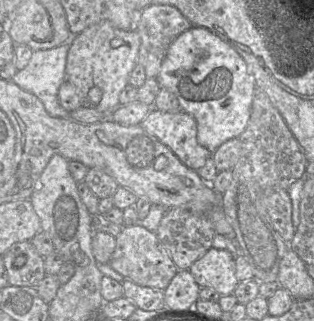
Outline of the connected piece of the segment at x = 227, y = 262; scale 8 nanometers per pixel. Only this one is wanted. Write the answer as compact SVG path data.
M211 247L202 257L196 260L189 268L199 287L209 287L221 295L232 294L239 283L236 278L235 257L224 249Z

